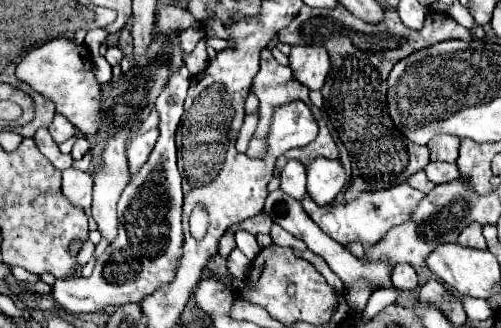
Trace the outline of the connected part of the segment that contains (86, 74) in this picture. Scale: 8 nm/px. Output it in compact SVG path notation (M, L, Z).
M52 39L32 51L28 51L16 67L16 77L28 83L36 93L44 95L44 99L52 101L56 113L64 115L82 135L94 135L102 127L102 85L96 81L92 71L92 57L84 45L76 45L70 39Z

